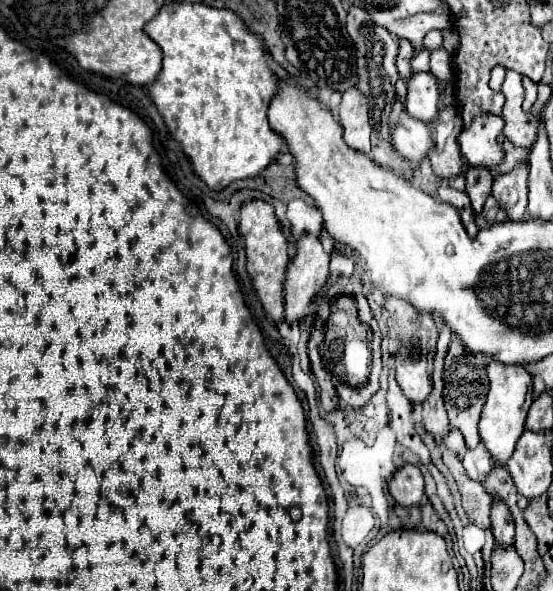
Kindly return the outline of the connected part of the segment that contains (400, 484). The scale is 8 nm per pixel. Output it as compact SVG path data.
M405 465L399 471L395 471L393 479L389 481L389 493L401 507L421 505L425 495L421 471L415 465Z

